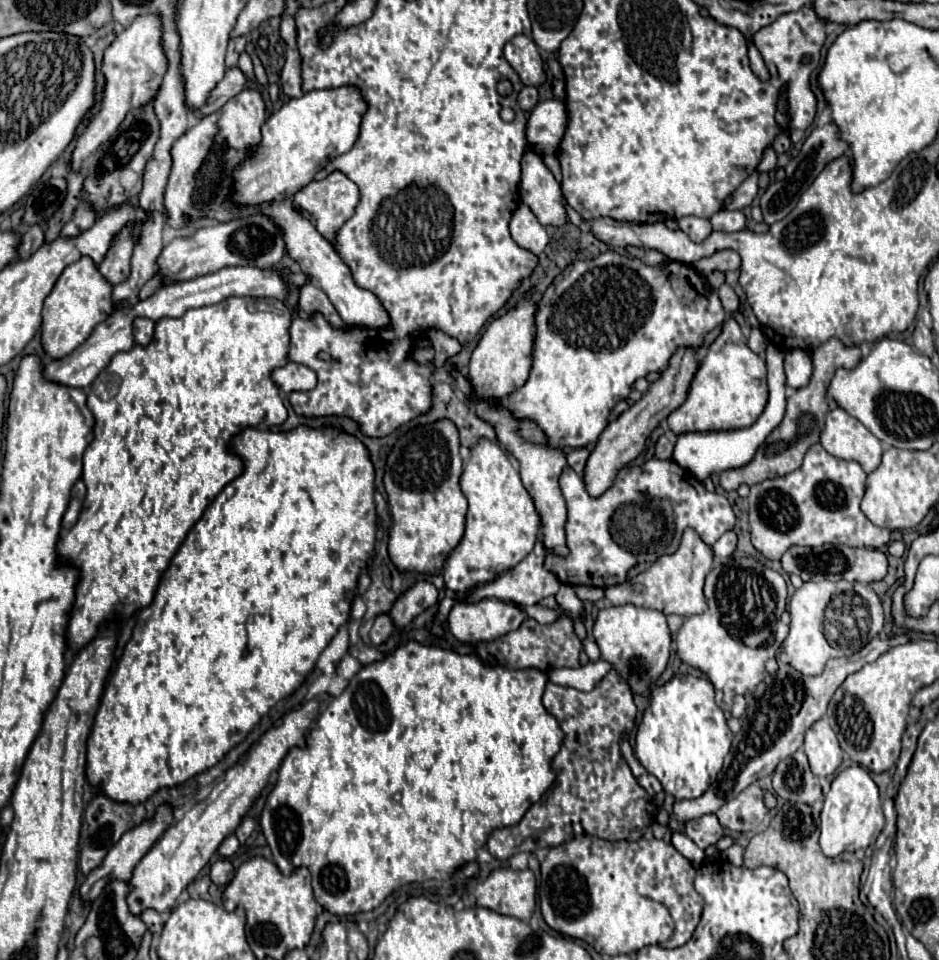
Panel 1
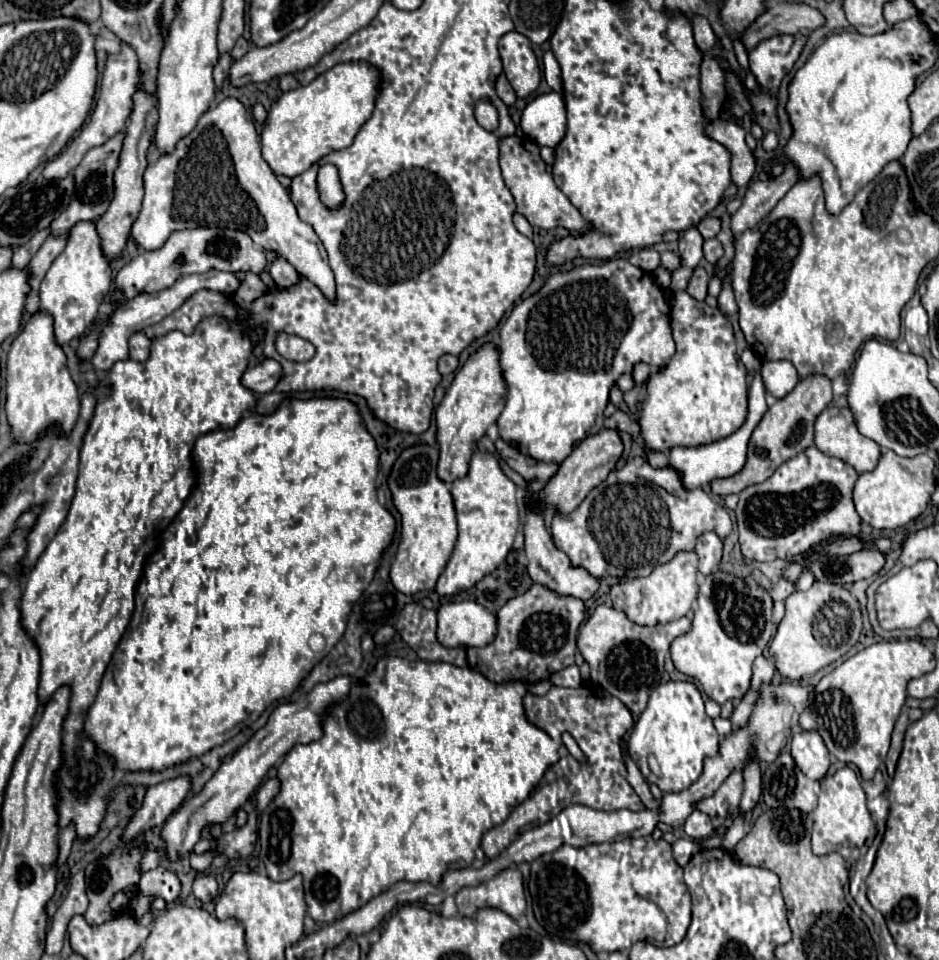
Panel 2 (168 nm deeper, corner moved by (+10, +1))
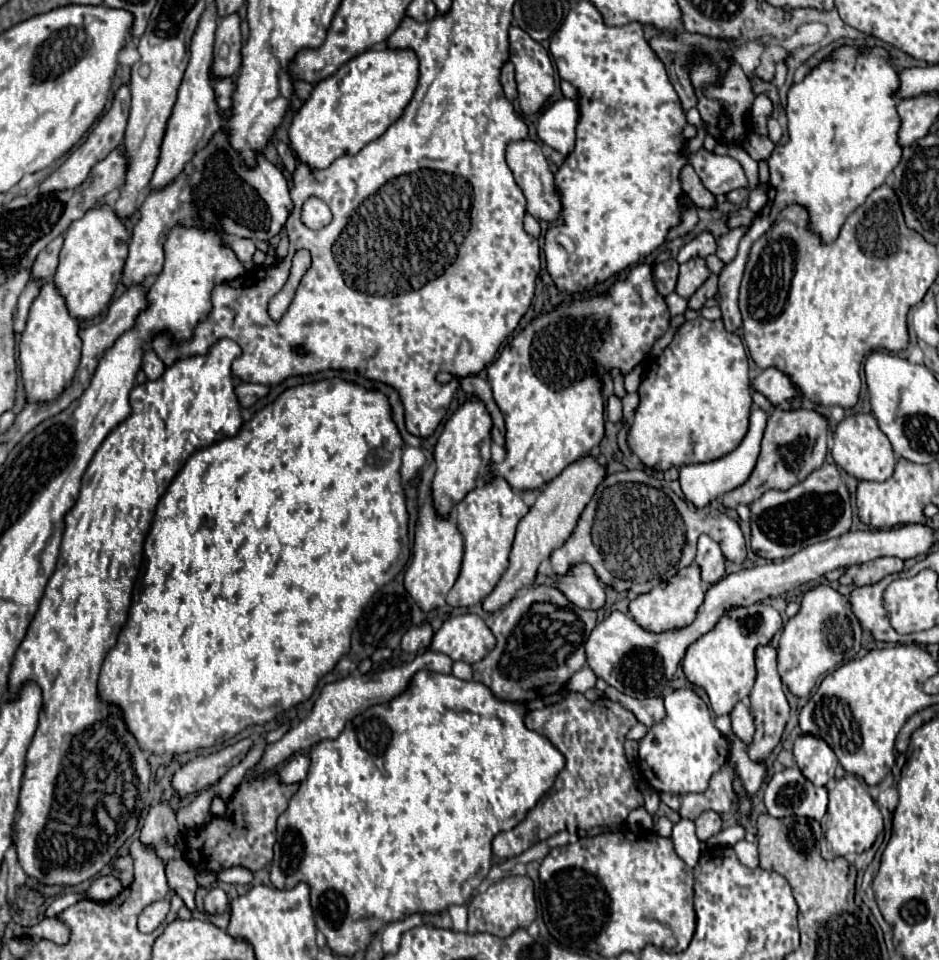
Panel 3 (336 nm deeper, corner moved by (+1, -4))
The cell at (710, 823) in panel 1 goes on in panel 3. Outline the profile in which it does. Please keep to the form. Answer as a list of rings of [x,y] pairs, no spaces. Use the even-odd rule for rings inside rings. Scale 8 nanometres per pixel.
[[[707,811],[695,819],[695,827],[697,827],[699,841],[707,841],[709,837],[713,837],[721,831],[721,817],[713,811]]]

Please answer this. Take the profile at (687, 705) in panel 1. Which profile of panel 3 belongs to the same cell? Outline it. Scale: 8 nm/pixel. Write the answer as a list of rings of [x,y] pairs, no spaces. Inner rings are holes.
[[[677,689],[665,695],[663,705],[665,719],[655,723],[649,735],[639,741],[639,771],[655,791],[671,795],[701,793],[707,789],[713,773],[727,763],[727,737],[715,727],[709,707],[693,689]]]

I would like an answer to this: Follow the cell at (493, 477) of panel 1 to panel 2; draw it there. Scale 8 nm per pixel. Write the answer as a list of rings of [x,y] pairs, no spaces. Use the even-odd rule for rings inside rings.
[[[486,452],[474,454],[470,460],[470,470],[464,478],[454,480],[452,498],[458,520],[458,542],[452,552],[452,558],[438,578],[436,592],[440,596],[452,596],[462,590],[470,590],[504,564],[508,552],[512,550],[514,536],[518,530],[518,504],[516,504],[516,486],[500,470],[498,460]]]

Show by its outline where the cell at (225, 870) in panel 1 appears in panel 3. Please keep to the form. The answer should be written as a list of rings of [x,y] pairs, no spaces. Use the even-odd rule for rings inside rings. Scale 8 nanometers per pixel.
[[[213,887],[205,895],[205,911],[207,913],[223,913],[223,911],[227,911],[227,907],[229,907],[229,901],[227,901],[227,895],[223,889]]]

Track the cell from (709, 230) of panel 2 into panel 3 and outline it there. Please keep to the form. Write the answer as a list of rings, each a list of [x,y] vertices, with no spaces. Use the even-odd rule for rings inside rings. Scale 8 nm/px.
[[[703,231],[701,235],[697,235],[693,241],[689,241],[677,255],[678,263],[685,263],[691,257],[707,257],[711,253],[717,251],[717,239],[713,237],[713,233]]]

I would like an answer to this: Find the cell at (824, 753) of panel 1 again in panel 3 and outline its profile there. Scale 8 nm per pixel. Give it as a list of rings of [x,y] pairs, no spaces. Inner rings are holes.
[[[799,735],[795,739],[793,755],[801,773],[813,785],[825,785],[827,781],[831,781],[839,765],[839,759],[831,751],[831,747],[815,735]]]

